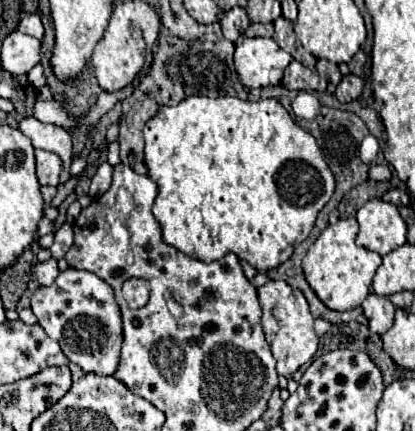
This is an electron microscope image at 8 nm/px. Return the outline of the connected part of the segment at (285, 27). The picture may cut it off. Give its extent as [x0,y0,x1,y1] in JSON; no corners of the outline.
[273,18,299,58]

